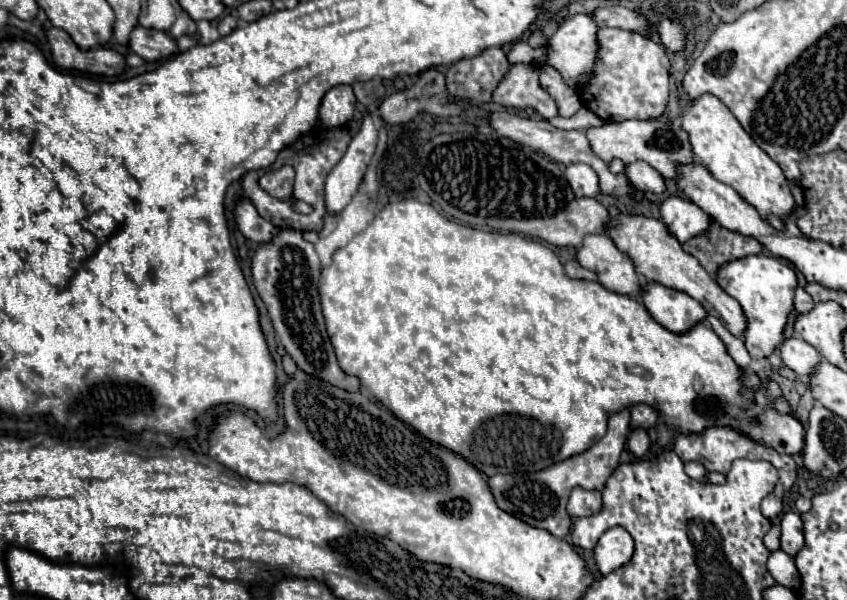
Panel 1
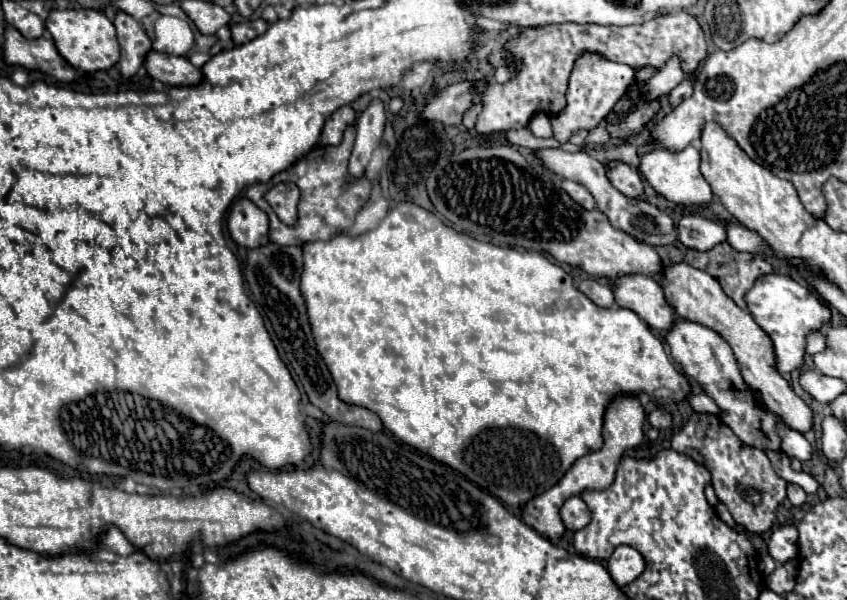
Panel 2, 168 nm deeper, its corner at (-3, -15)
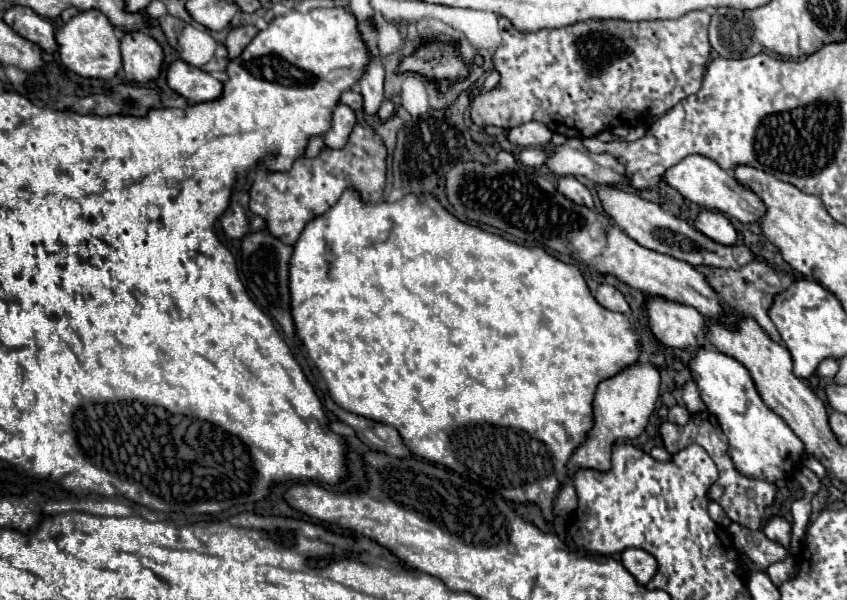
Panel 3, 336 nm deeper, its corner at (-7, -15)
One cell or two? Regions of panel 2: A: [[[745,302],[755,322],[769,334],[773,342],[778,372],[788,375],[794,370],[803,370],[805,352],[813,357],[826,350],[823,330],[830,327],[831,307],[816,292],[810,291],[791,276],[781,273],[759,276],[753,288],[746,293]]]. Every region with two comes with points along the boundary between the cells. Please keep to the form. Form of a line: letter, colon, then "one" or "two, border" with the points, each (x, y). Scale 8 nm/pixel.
A: two, border (822, 331), (813, 329), (807, 335), (806, 351)

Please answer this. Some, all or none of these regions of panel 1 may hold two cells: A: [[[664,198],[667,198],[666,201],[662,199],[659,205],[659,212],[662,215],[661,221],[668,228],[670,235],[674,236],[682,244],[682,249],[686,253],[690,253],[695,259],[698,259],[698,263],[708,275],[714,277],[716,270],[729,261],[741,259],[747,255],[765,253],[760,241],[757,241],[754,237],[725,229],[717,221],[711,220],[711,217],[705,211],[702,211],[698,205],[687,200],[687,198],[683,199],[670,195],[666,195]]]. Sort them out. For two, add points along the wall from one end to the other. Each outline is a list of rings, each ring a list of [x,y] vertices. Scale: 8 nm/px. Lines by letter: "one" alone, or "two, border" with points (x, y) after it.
A: two, border (710, 219), (708, 227), (704, 232), (691, 236), (682, 244)

